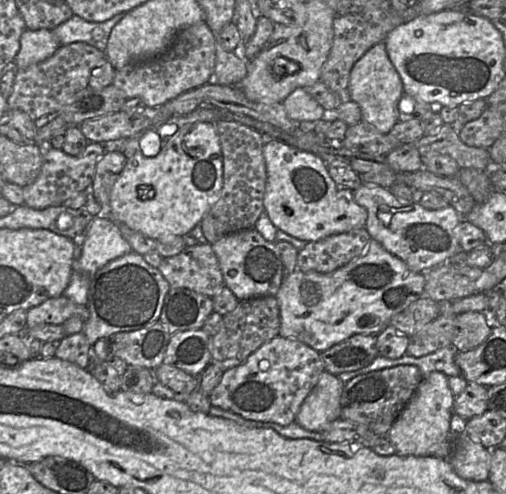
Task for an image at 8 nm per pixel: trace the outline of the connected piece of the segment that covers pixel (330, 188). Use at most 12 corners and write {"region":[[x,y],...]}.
{"region":[[272,138],[263,205],[310,242],[365,228],[367,210],[319,156]]}

